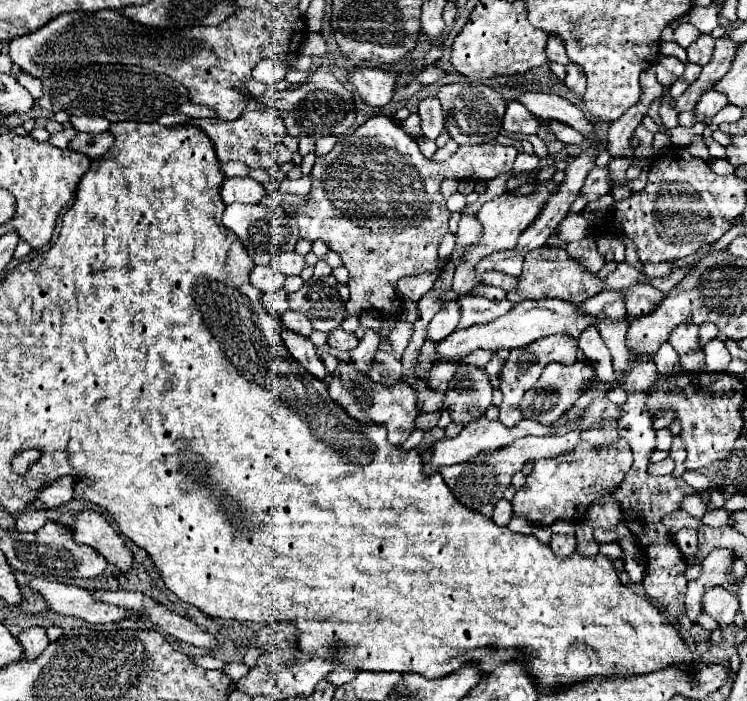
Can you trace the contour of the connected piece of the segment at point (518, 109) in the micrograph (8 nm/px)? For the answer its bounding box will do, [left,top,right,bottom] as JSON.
[502,101,538,135]

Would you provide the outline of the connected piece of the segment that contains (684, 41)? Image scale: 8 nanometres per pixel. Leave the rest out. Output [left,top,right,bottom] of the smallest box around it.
[674,23,700,49]

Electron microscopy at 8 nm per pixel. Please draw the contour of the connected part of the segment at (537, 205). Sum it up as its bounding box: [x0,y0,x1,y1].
[452,183,556,295]

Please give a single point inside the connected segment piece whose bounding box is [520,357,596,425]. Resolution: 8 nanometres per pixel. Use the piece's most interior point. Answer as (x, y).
(559, 385)

